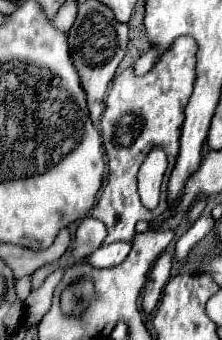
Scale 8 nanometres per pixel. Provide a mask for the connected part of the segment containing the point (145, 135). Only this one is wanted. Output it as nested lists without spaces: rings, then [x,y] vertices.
[[[177,37],[169,51],[153,65],[149,73],[137,77],[131,69],[125,69],[113,79],[113,87],[109,89],[105,101],[107,109],[101,119],[103,147],[109,155],[109,179],[99,195],[97,205],[91,209],[91,215],[97,215],[97,219],[101,219],[107,227],[107,237],[103,241],[105,245],[115,241],[131,241],[137,233],[137,221],[153,221],[167,211],[167,179],[163,183],[159,205],[155,209],[145,209],[137,193],[137,169],[153,147],[161,147],[169,159],[167,173],[173,171],[179,155],[185,105],[195,81],[195,53],[197,43],[191,37]]]

